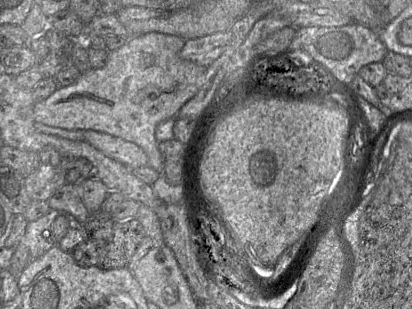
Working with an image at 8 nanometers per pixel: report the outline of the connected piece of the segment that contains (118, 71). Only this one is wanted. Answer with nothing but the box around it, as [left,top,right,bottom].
[33,32,206,174]

